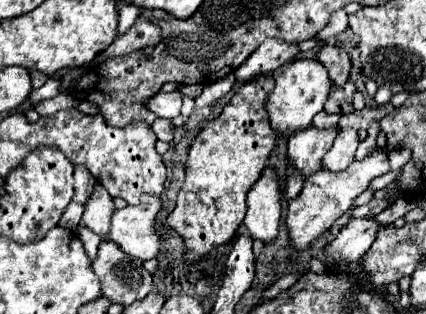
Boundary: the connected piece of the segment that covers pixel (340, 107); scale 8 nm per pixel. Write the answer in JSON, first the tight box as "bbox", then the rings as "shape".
{"bbox":[326,82,356,116],"shape":[[[348,82],[346,86],[342,88],[336,88],[332,86],[332,92],[326,100],[326,112],[328,114],[338,114],[338,116],[348,116],[354,112],[354,106],[352,106],[352,96],[356,92],[356,86],[352,82]]]}

